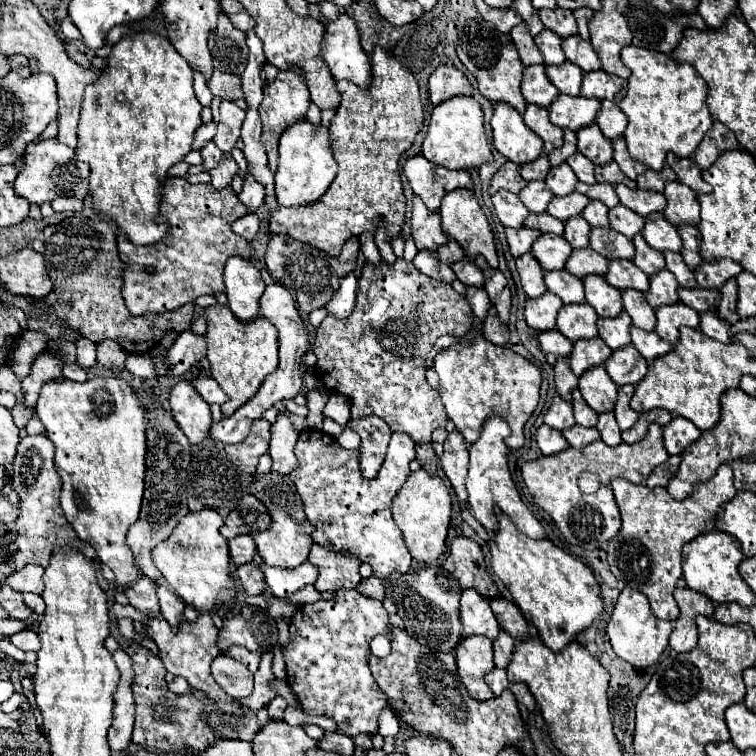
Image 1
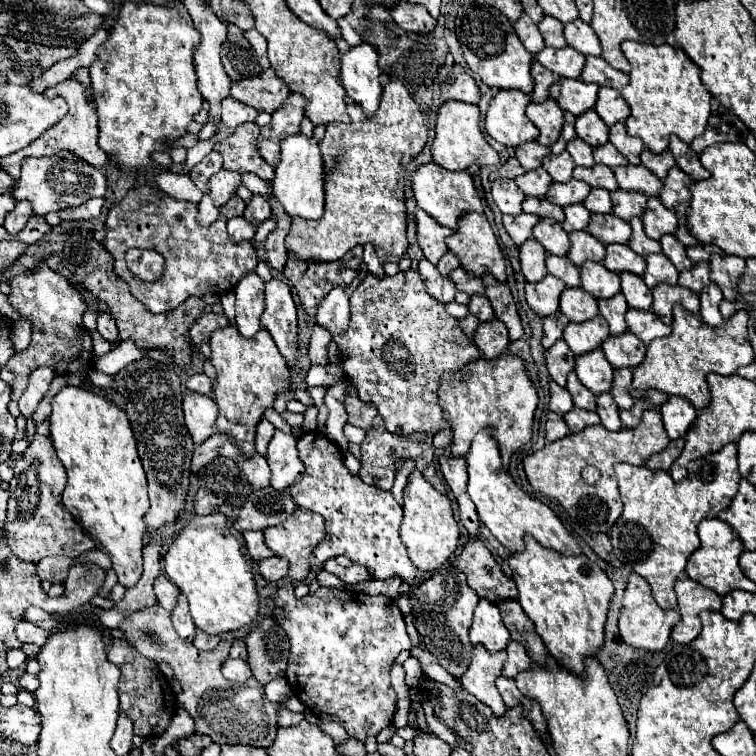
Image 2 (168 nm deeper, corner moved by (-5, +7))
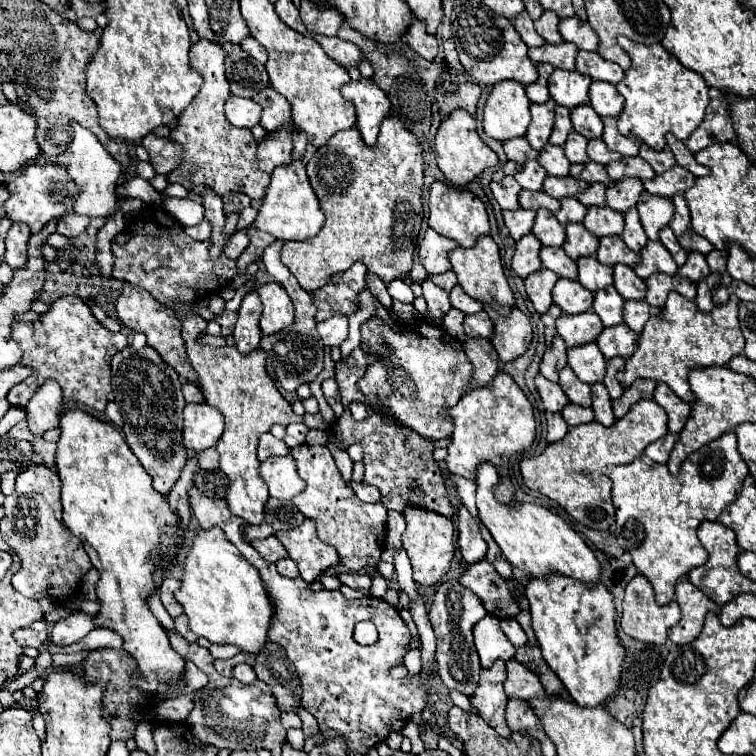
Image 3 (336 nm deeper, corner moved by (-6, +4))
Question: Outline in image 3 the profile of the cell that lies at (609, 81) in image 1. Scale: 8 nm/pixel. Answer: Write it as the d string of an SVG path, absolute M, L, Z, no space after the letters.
M579 51L575 59L575 67L579 73L589 75L595 81L607 81L607 83L619 83L623 79L625 71L617 67L617 63L611 63L603 59L597 51Z

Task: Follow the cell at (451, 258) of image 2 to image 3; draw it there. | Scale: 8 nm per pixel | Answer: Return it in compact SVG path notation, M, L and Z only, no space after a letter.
M447 271L447 273L441 273L441 275L433 275L431 279L433 279L435 285L439 285L445 291L451 291L457 285L457 279L455 279L453 271Z

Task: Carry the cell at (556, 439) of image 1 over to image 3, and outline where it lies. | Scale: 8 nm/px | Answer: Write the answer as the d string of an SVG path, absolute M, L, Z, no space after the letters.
M545 413L545 417L547 417L547 441L555 443L555 441L563 439L567 435L569 427L563 421L561 413Z

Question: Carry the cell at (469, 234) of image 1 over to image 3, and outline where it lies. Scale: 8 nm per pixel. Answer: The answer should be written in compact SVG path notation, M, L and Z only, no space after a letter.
M481 237L477 241L475 247L471 249L455 249L449 255L449 261L453 265L453 271L457 275L459 285L463 287L463 291L477 299L479 303L487 303L489 307L493 307L495 311L499 311L499 315L507 317L513 309L515 309L515 297L513 291L505 279L503 267L501 267L501 257L499 257L499 247L491 237Z

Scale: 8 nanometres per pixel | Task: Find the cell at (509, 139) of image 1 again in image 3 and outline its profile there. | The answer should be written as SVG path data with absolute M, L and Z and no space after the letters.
M515 81L495 83L485 103L485 133L499 141L523 137L531 123L529 105L523 85Z

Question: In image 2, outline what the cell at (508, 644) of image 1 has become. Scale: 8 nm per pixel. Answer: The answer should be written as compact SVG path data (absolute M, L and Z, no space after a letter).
M510 640L506 652L508 652L508 658L506 658L504 668L502 668L502 674L504 674L504 676L514 678L520 670L526 670L526 668L530 666L530 658L528 658L528 654L526 654L526 648L524 648L520 642Z

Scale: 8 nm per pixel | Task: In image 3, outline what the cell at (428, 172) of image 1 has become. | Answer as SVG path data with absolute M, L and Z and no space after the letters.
M435 181L429 191L429 227L439 235L455 239L461 247L471 247L479 237L489 235L489 219L485 205L471 191L457 191L451 185Z

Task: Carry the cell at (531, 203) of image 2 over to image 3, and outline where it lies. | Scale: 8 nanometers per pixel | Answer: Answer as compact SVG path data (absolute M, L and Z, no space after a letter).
M521 189L519 191L519 203L523 209L549 209L549 211L557 211L559 209L559 201L553 199L551 195L547 195L545 191L529 191L529 189Z

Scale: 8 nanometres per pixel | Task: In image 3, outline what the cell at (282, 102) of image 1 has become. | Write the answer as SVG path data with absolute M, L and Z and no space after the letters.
M291 129L279 131L275 137L265 137L257 149L257 163L265 173L273 173L275 167L291 161Z

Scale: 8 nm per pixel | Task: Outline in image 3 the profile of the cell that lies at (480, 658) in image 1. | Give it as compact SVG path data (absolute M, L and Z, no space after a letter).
M495 661L489 669L481 669L479 687L475 691L475 699L471 699L471 705L479 711L483 721L491 725L501 737L511 735L511 729L505 723L507 705L507 695L503 691L505 679L507 679L505 661Z

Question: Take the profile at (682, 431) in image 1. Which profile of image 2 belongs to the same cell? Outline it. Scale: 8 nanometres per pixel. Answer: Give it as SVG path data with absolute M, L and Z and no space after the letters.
M678 396L670 398L670 400L660 408L660 414L662 414L664 428L666 428L670 440L676 440L676 438L686 436L688 428L694 424L694 418L696 418L694 406L692 406L688 400L678 398Z

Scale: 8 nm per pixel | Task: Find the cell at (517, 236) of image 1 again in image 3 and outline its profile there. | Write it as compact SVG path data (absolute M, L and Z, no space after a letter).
M515 209L515 211L503 211L505 217L505 225L511 233L511 237L515 241L519 241L523 235L531 233L533 227L533 219L535 219L535 211L533 209Z

